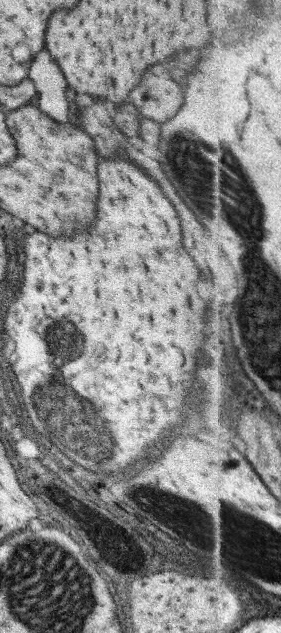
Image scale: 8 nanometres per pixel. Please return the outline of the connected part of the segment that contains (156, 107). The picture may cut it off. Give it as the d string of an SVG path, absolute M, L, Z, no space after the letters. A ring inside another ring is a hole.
M160 64L150 66L150 70L142 74L142 82L130 92L130 100L142 116L154 122L170 120L184 102L182 88Z

